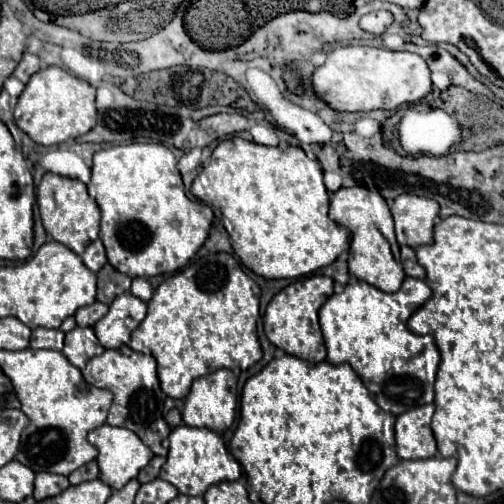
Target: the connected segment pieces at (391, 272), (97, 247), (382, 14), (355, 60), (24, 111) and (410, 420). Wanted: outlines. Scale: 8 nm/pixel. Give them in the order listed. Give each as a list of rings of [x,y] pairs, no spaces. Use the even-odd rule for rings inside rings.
[[[342,187],[336,193],[332,193],[328,214],[332,221],[344,225],[350,231],[352,239],[350,257],[348,257],[350,275],[374,285],[384,293],[398,291],[406,275],[400,263],[400,249],[394,237],[392,215],[384,197],[376,191],[368,191],[366,187],[350,187],[350,189]],[[392,245],[394,245],[394,257],[392,257]]]
[[[100,239],[92,241],[92,245],[88,245],[88,249],[82,255],[82,261],[94,273],[98,273],[102,269],[102,265],[106,263],[106,251],[104,251],[104,245]]]
[[[380,9],[380,11],[372,11],[372,13],[364,15],[364,17],[360,19],[360,27],[362,27],[364,31],[372,33],[372,35],[382,35],[382,33],[392,25],[392,21],[394,21],[392,13]]]
[[[348,45],[338,47],[328,53],[326,63],[314,71],[314,91],[320,95],[332,109],[336,111],[374,111],[374,109],[388,109],[394,111],[402,105],[412,105],[432,93],[432,79],[428,63],[410,51],[392,51],[380,47],[362,47],[362,45]]]
[[[46,67],[30,77],[14,109],[16,125],[38,145],[58,145],[88,133],[96,125],[96,89],[62,67]]]
[[[434,405],[410,409],[396,419],[396,453],[400,459],[434,457],[438,453],[430,429]]]

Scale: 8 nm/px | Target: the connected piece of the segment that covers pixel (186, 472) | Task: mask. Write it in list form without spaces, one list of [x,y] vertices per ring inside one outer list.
[[[188,425],[174,427],[168,441],[170,441],[168,457],[166,463],[162,465],[160,479],[172,483],[184,495],[204,495],[204,491],[210,485],[216,485],[220,481],[236,481],[242,475],[238,461],[226,451],[224,441],[218,437],[218,433],[206,427],[202,429]]]

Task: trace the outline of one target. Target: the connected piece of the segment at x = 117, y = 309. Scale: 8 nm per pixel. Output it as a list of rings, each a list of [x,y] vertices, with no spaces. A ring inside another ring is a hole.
[[[122,293],[110,305],[110,311],[94,325],[94,333],[104,349],[118,349],[130,341],[132,331],[144,321],[146,303],[132,293]]]

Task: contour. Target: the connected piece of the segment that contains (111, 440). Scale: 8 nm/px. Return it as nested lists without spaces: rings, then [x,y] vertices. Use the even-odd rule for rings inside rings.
[[[108,423],[92,429],[88,433],[88,441],[98,449],[98,459],[96,461],[98,461],[98,467],[100,467],[100,481],[104,481],[112,489],[122,489],[152,459],[152,451],[138,439],[136,433],[132,433],[128,429],[112,427]]]

